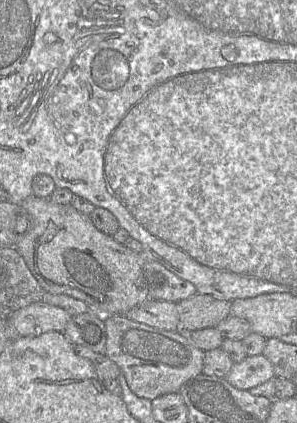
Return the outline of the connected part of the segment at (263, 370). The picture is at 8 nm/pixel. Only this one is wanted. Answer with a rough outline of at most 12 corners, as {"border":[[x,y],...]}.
{"border":[[263,355],[234,363],[226,380],[249,390],[275,378]]}

